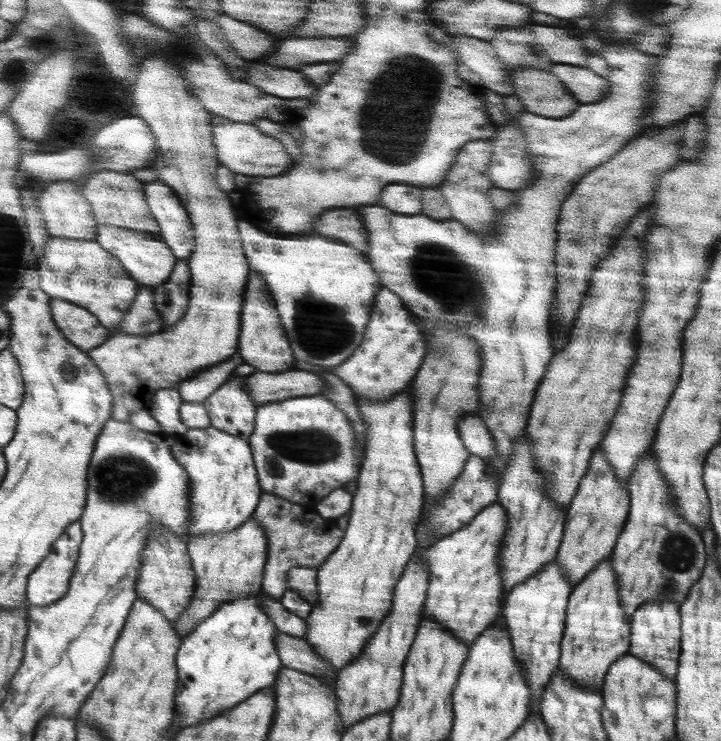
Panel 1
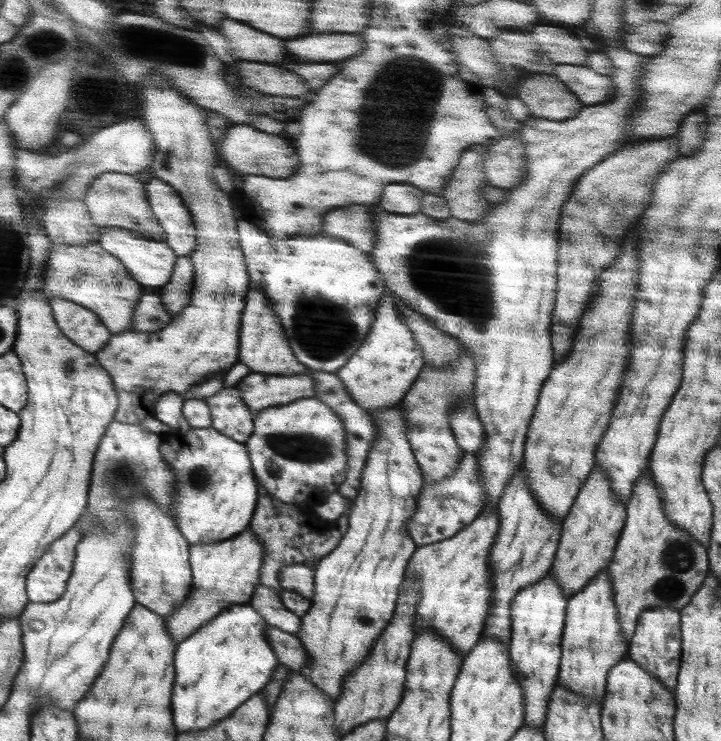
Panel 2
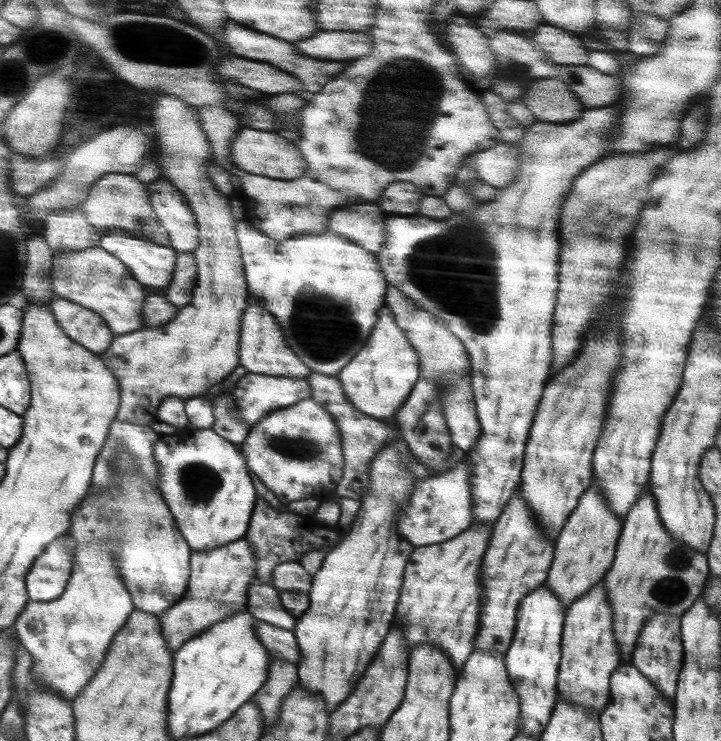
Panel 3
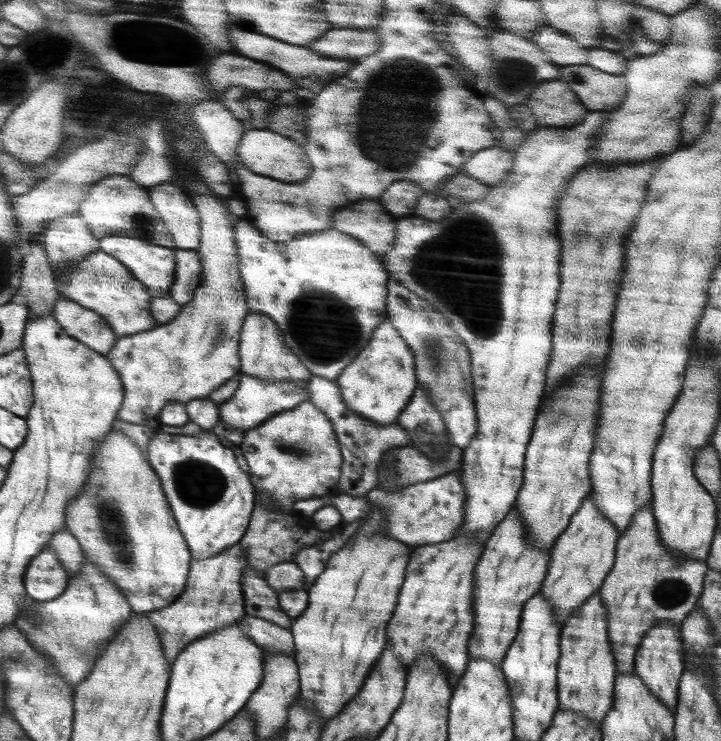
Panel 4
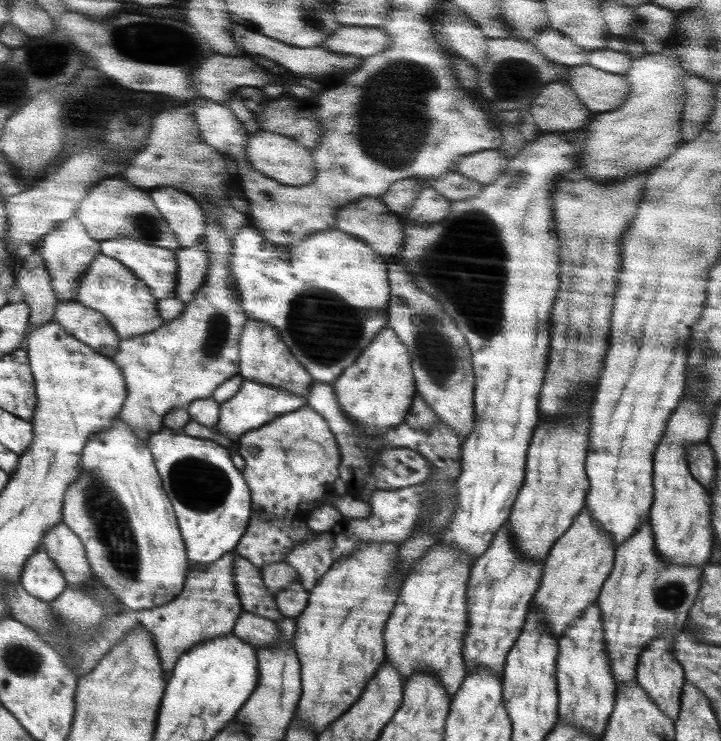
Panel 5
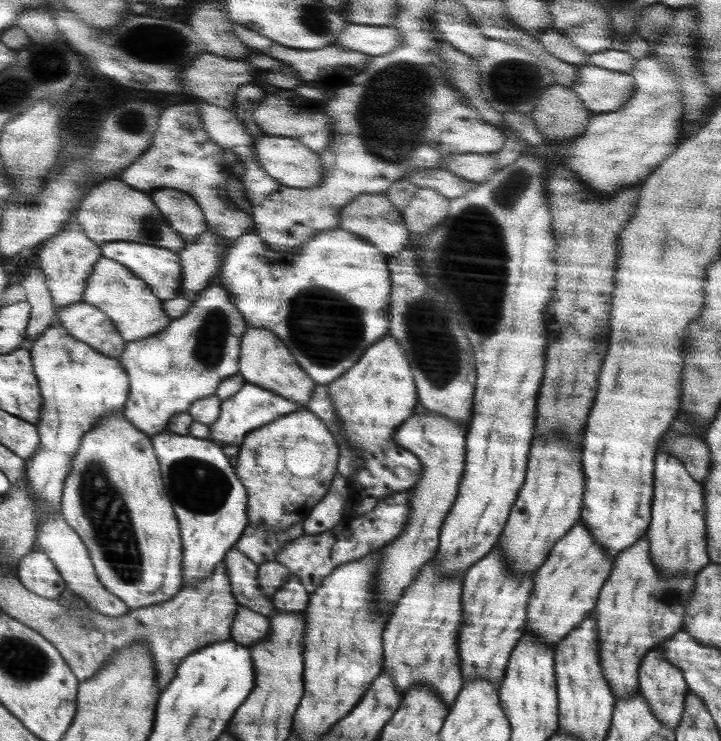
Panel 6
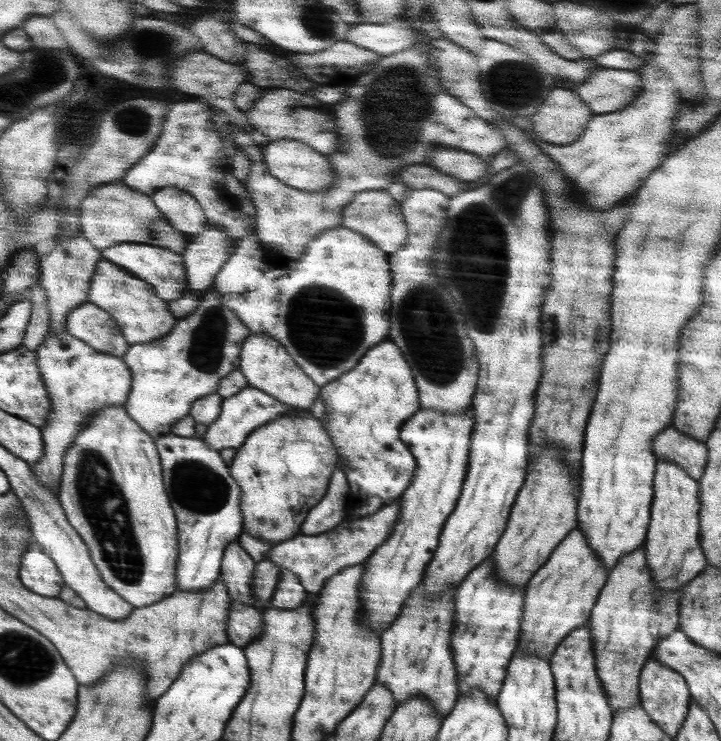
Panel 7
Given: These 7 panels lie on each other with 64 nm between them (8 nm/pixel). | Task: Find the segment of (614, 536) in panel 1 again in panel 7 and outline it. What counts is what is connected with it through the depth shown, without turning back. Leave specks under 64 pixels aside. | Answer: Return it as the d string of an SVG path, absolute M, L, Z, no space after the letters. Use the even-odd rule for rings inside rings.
M577 528L571 531L558 544L554 556L550 556L541 570L529 580L518 651L524 649L534 655L550 658L562 640L590 619L610 572L602 566L600 558L588 546L584 536Z

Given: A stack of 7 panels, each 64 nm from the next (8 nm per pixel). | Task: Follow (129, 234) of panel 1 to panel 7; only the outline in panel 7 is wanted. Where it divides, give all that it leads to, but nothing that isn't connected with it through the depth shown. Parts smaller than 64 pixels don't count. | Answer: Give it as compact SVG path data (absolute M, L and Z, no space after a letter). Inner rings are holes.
M125 242L114 245L112 248L103 251L103 253L104 259L114 261L115 264L121 265L132 274L142 277L142 280L153 284L158 296L161 296L164 300L171 302L188 294L189 284L186 280L185 261L182 255L174 252L173 249L153 244Z

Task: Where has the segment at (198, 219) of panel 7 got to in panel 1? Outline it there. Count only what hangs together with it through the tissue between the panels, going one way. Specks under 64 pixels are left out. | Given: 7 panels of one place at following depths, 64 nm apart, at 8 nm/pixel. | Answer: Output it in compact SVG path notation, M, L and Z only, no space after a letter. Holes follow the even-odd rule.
M156 181L147 188L149 204L162 228L162 237L181 259L188 259L196 246L194 228L180 194L173 186Z

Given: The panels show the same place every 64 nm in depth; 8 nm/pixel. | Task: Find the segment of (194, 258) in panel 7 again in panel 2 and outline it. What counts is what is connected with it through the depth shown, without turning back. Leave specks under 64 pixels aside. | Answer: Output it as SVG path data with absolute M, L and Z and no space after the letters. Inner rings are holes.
M189 256L179 257L177 271L167 285L162 286L161 297L168 312L178 318L192 302L194 288L193 261Z

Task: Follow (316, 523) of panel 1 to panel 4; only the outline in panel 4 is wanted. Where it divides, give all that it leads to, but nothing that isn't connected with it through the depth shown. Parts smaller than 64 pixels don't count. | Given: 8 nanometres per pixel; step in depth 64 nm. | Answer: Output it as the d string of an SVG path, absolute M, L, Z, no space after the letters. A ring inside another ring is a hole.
M262 503L256 505L249 525L249 531L241 539L240 545L246 554L246 559L258 572L265 576L271 567L276 564L292 561L298 552L310 548L314 544L321 544L324 540L332 538L329 531L322 531L313 524L313 520L301 520L295 513L282 513L278 510L269 510Z

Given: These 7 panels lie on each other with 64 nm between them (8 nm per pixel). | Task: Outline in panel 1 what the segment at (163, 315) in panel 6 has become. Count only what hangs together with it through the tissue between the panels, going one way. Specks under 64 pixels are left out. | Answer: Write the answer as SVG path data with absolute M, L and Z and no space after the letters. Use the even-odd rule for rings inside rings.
M52 236L44 255L35 259L32 269L24 272L23 287L42 289L53 299L74 302L94 312L112 332L126 320L138 298L141 284L125 268L122 260L100 242Z

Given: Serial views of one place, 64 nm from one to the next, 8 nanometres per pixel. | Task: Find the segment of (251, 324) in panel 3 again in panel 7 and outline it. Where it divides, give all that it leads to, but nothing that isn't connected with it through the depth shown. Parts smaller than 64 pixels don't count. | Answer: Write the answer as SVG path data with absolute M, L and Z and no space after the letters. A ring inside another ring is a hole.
M252 332L245 340L242 354L240 354L240 372L246 377L248 385L264 389L270 395L278 396L278 400L284 401L294 408L310 408L319 395L320 388L312 382L312 378L308 374L304 374L305 371L289 355L284 345L266 333Z

